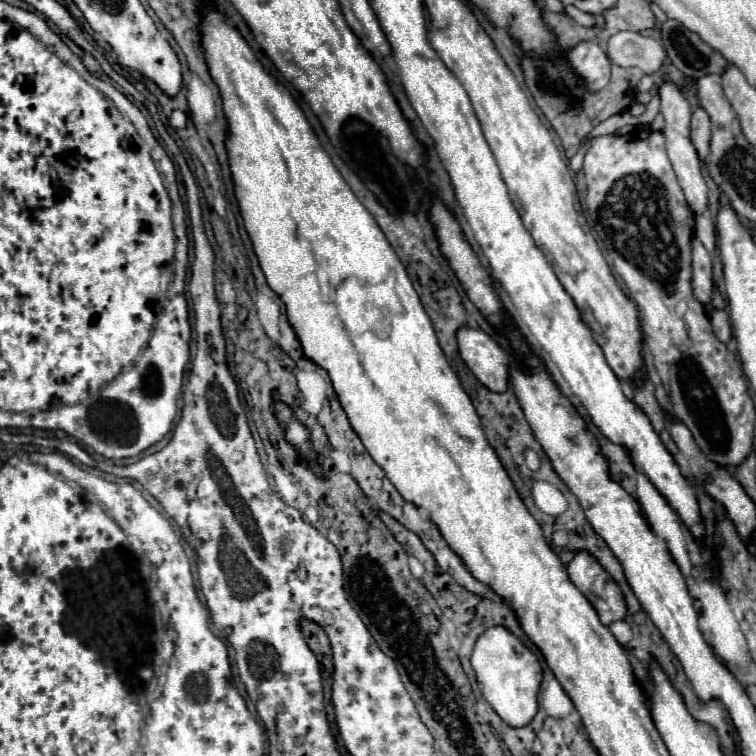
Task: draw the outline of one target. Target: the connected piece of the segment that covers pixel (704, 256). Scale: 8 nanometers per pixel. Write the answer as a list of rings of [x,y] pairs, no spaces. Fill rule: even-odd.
[[[692,236],[692,290],[696,298],[706,306],[706,312],[712,310],[710,296],[712,296],[712,260],[702,242]]]

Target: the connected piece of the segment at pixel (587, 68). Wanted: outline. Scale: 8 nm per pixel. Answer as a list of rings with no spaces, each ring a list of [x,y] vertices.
[[[580,42],[570,50],[570,64],[586,80],[588,88],[600,90],[610,80],[610,60],[596,42]]]

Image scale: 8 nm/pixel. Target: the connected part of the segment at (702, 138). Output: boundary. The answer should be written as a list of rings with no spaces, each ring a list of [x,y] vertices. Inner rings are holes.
[[[700,106],[692,114],[692,142],[698,152],[700,164],[704,166],[704,160],[710,152],[710,118],[706,116],[706,110]]]

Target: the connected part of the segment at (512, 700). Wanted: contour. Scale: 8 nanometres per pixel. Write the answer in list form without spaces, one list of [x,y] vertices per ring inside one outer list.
[[[492,626],[488,628],[474,646],[472,668],[482,696],[490,702],[496,714],[510,726],[518,728],[528,724],[538,712],[538,690],[542,682],[542,664],[538,656],[522,644],[508,628]]]

